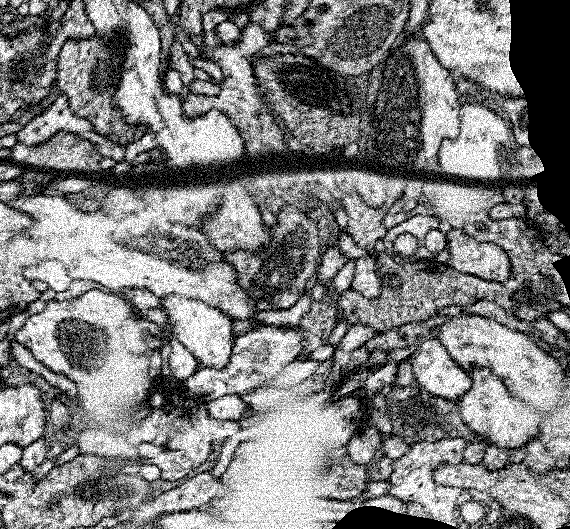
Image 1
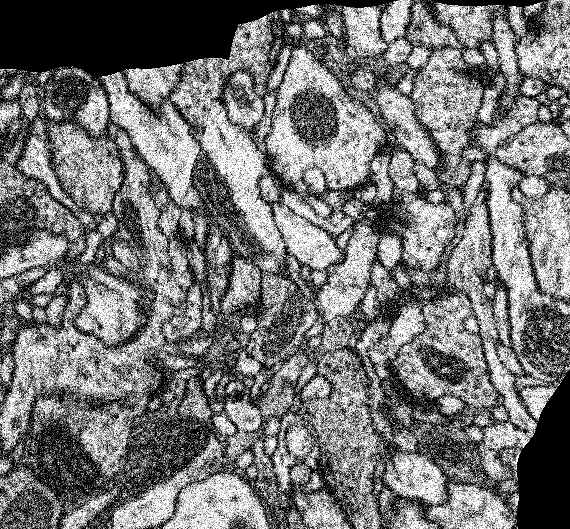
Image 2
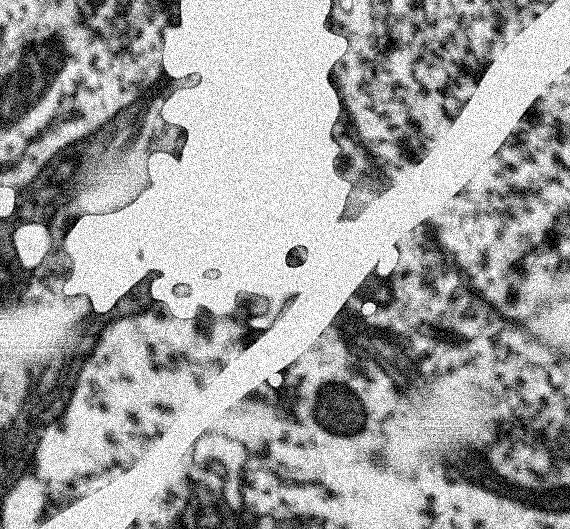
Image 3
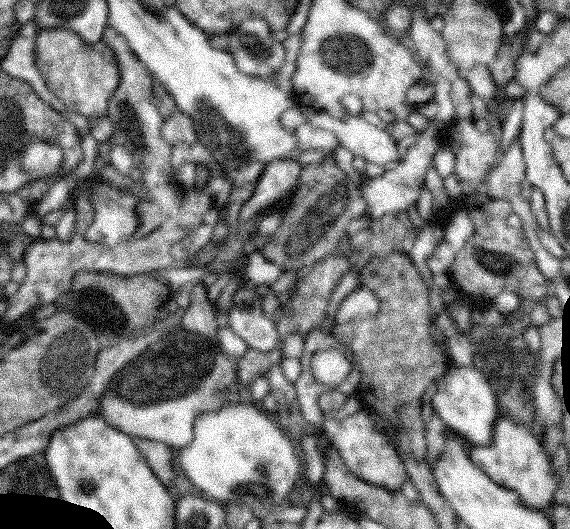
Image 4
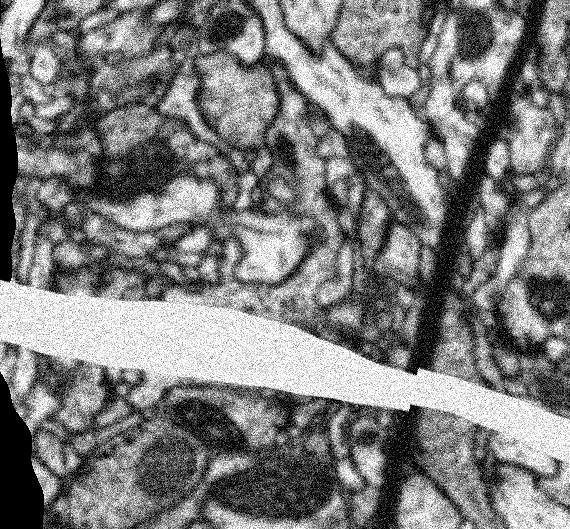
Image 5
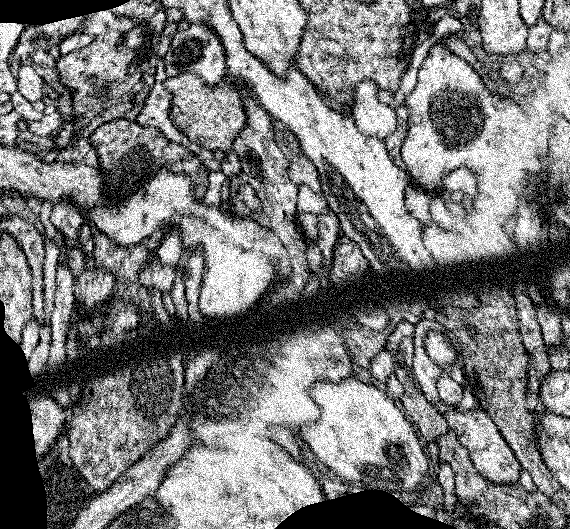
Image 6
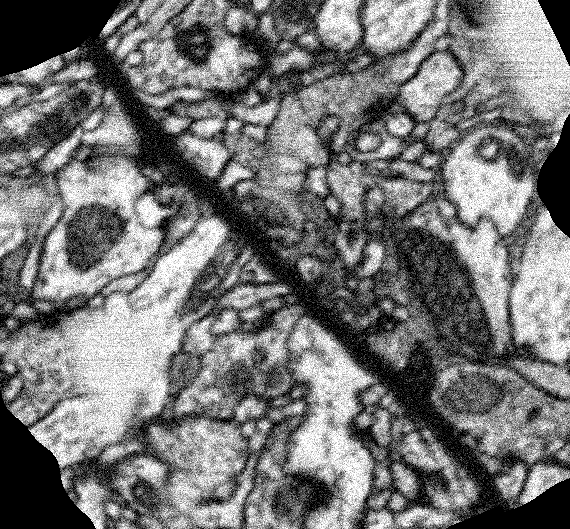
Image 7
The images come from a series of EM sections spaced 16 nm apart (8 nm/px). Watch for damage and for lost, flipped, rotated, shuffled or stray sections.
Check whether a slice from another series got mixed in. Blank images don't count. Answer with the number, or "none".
3

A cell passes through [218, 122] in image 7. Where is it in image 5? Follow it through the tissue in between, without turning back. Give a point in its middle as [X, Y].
[476, 241]

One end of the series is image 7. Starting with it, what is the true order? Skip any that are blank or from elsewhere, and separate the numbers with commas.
7, 1, 6, 5, 2, 4

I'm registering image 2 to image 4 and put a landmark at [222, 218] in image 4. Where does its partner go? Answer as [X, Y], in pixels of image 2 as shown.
[207, 302]

